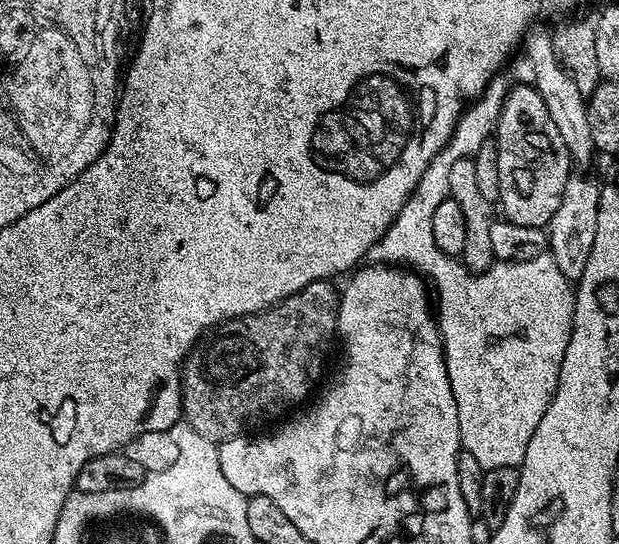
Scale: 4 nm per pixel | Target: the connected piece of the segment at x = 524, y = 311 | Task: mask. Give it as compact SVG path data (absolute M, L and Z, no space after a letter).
M431 165L428 169L424 169L424 177L420 177L416 189L410 194L408 201L404 201L400 213L394 218L392 225L384 233L384 237L371 249L369 258L374 261L381 261L386 265L401 265L403 268L421 275L423 280L432 284L432 295L436 300L438 336L442 338L442 352L446 358L448 381L452 385L452 397L456 397L456 417L460 417L461 450L472 453L472 457L476 457L476 461L480 461L480 465L484 469L518 467L524 461L524 453L528 449L528 441L532 441L532 433L536 433L536 425L540 425L540 417L544 417L544 413L552 401L554 390L558 384L560 365L564 361L564 349L568 349L568 341L572 333L576 291L572 286L571 280L566 279L564 273L560 273L560 269L556 266L556 261L549 253L537 255L519 263L495 261L490 264L488 270L471 273L466 270L466 266L455 256L445 255L443 251L436 249L436 240L432 237L432 213L436 210L436 205L440 198L438 183L440 187L440 171L437 171L437 166Z

